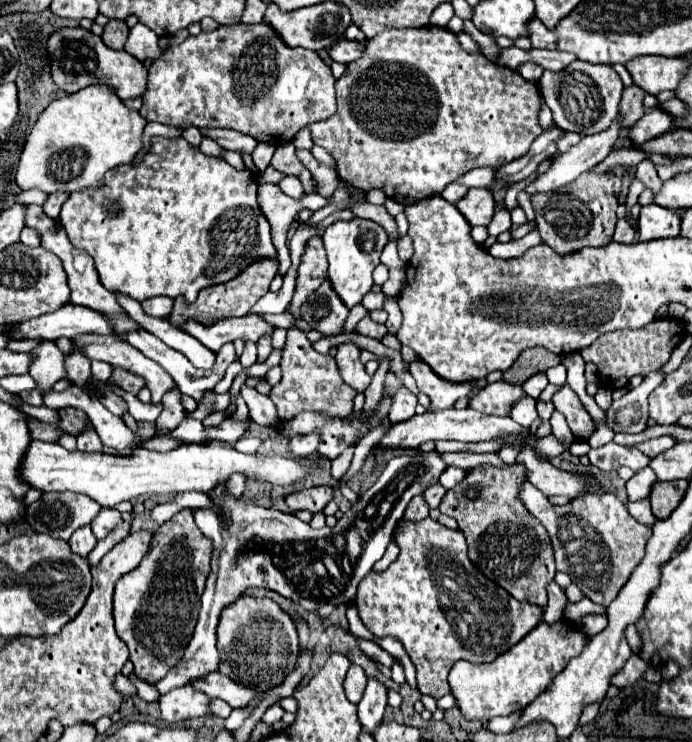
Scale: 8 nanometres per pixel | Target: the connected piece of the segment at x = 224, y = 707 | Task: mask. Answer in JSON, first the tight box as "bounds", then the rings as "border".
{"bounds":[210,699,232,718],"border":[[[210,699],[210,707],[212,707],[212,715],[216,715],[220,718],[228,718],[230,715],[230,711],[232,711],[232,707],[228,707],[228,703],[224,703],[224,701],[220,701],[220,699]]]}

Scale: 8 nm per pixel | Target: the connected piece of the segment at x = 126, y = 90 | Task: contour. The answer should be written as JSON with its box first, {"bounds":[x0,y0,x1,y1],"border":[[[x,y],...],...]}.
{"bounds":[46,27,146,101],"border":[[[82,27],[56,29],[48,37],[46,47],[48,47],[48,55],[50,55],[52,79],[66,93],[76,93],[84,87],[102,83],[102,85],[114,87],[118,97],[124,101],[124,99],[140,97],[146,89],[146,67],[126,51],[108,49],[102,43],[102,37],[94,35],[88,29],[82,29]]]}

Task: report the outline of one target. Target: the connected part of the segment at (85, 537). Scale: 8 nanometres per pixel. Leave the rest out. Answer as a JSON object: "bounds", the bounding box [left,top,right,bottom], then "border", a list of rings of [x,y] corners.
{"bounds":[68,525,96,557],"border":[[[86,525],[86,527],[76,529],[74,535],[72,535],[72,539],[68,543],[70,543],[70,547],[72,547],[72,551],[76,555],[86,557],[96,547],[96,537],[92,535],[92,529]]]}

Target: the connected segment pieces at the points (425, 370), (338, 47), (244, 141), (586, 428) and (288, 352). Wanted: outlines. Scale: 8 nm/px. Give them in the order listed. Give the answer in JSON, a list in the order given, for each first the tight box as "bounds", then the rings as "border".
[{"bounds":[410,359,486,411],"border":[[[416,359],[410,365],[410,373],[414,375],[414,379],[418,379],[418,389],[430,397],[432,411],[452,407],[458,399],[470,397],[470,393],[476,387],[482,387],[486,383],[484,379],[480,379],[480,381],[464,381],[464,383],[446,381],[440,375],[434,375],[434,371],[420,359]]]},{"bounds":[330,39,364,63],"border":[[[340,39],[332,49],[330,57],[338,63],[352,63],[354,59],[360,59],[360,53],[364,51],[364,41],[348,41]]]},{"bounds":[202,129,258,155],"border":[[[202,129],[202,135],[212,137],[220,147],[230,149],[230,151],[238,151],[240,155],[252,155],[258,141],[244,135],[244,133],[236,133],[232,129]]]},{"bounds":[552,385,594,439],"border":[[[562,385],[560,391],[554,393],[552,403],[566,417],[568,427],[576,439],[588,439],[594,433],[594,419],[582,405],[580,397],[570,389],[570,385]]]},{"bounds":[270,327,356,419],"border":[[[296,327],[288,331],[280,367],[282,367],[282,381],[272,389],[270,399],[276,403],[278,415],[282,419],[292,419],[302,411],[322,411],[332,417],[346,417],[352,413],[356,389],[348,387],[340,379],[336,359],[332,355],[322,355],[314,351],[306,335]]]}]

